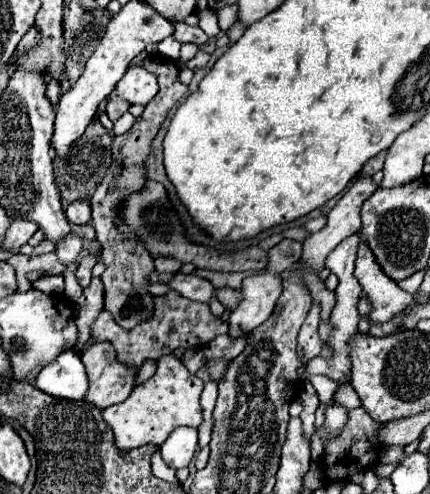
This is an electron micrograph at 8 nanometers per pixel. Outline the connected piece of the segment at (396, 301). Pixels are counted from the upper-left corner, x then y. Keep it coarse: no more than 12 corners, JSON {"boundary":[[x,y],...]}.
{"boundary":[[360,241],[358,283],[370,303],[366,319],[386,323],[414,303]]}

